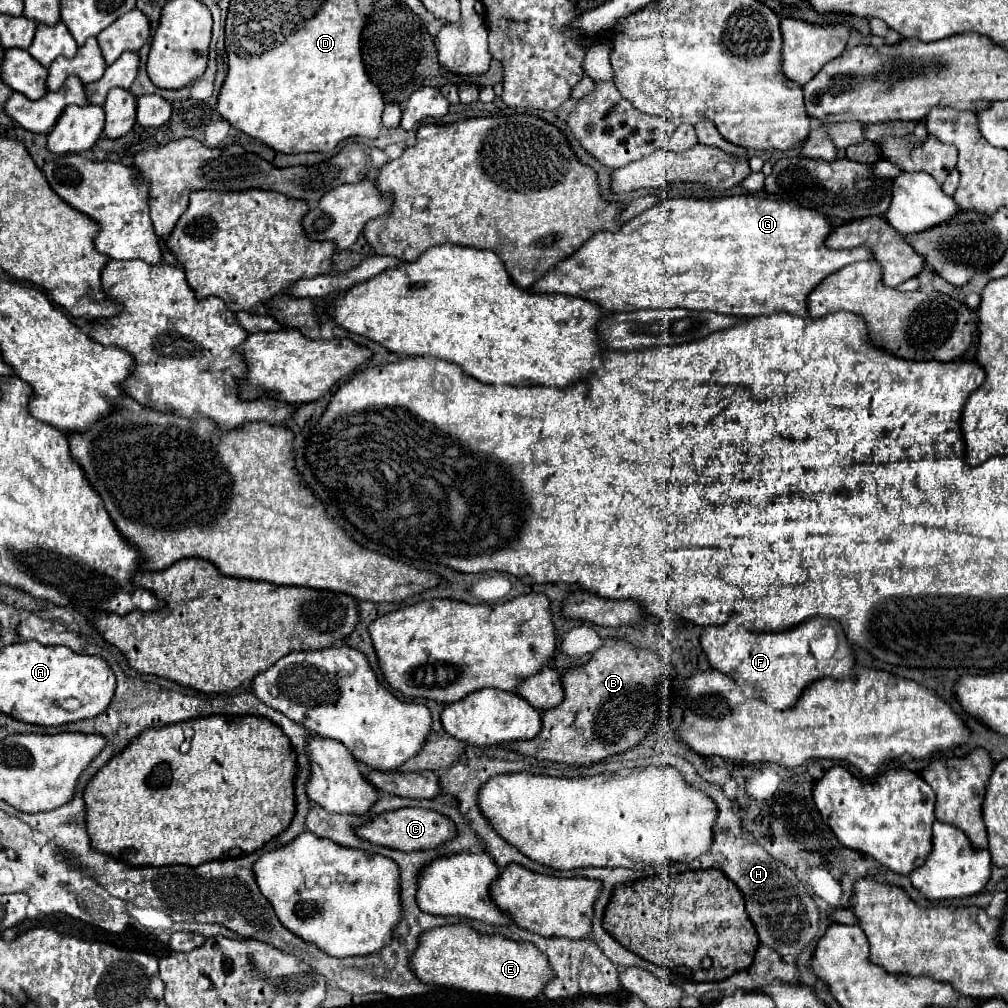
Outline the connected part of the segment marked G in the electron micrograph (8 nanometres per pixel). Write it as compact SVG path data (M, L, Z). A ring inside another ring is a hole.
M754 194L720 198L678 196L632 218L620 232L596 232L572 258L556 264L530 290L580 296L614 314L642 308L688 308L748 318L780 310L784 314L808 318L808 294L824 278L848 264L872 258L872 250L866 246L850 250L828 248L824 242L830 232L832 226L826 216L784 200Z

